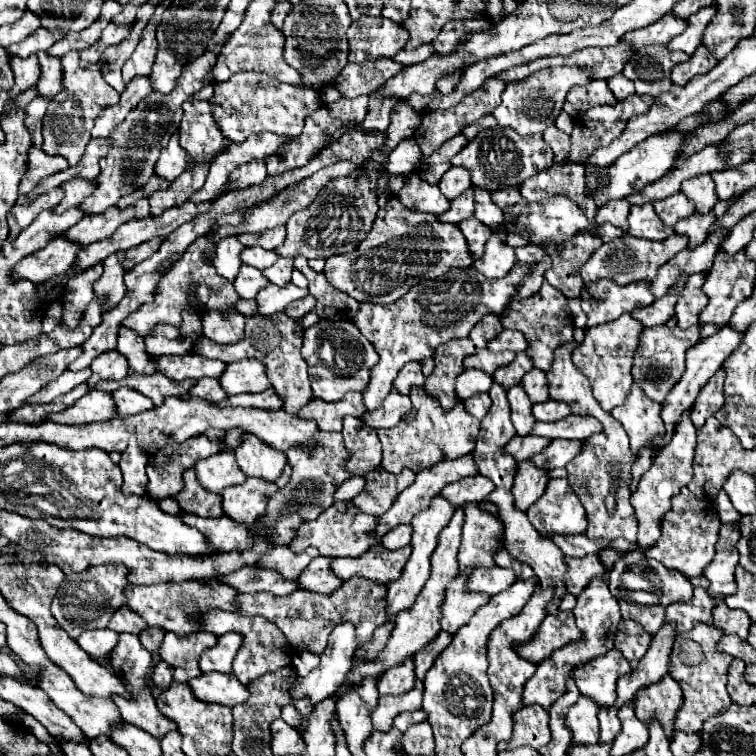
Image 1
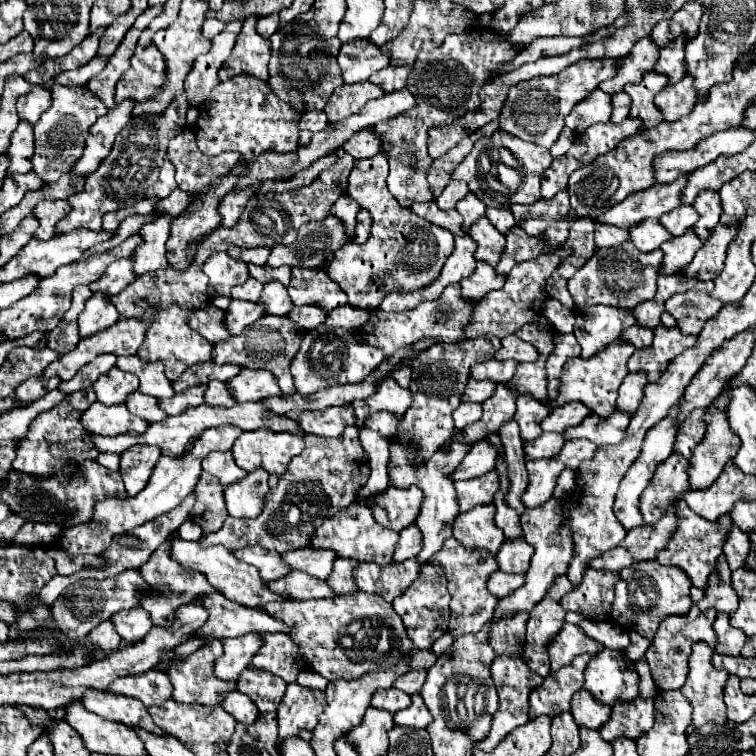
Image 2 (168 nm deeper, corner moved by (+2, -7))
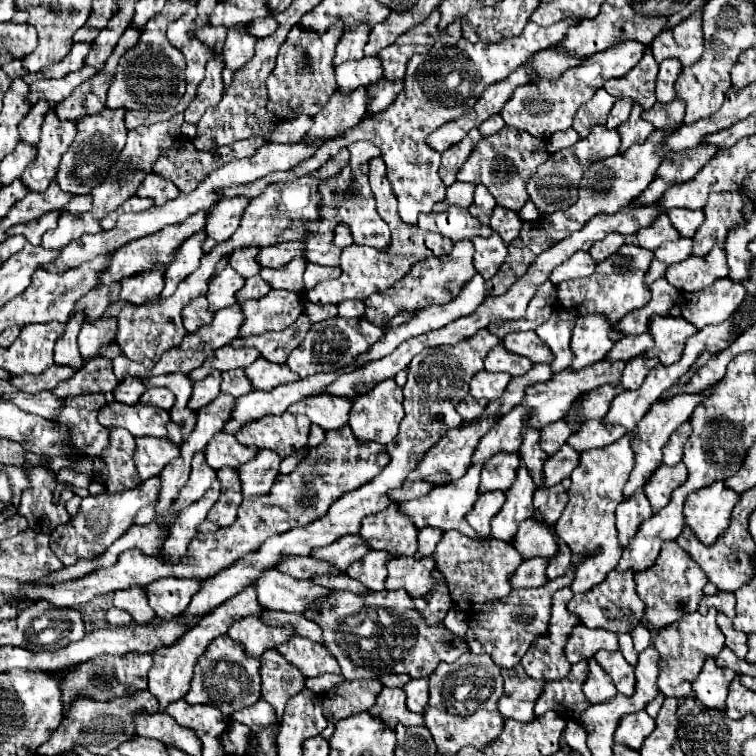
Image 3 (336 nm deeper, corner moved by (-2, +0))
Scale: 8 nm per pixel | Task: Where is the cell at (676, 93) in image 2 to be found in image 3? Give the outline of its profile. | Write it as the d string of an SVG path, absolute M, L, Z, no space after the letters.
M674 99L672 103L654 103L644 117L654 123L656 129L676 129L682 125L686 113L686 103L680 99Z

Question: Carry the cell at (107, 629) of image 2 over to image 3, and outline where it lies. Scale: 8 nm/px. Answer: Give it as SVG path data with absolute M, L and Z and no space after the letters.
M110 607L108 613L106 613L106 621L112 625L112 627L128 627L132 625L130 621L130 615L122 609L116 609L116 607Z

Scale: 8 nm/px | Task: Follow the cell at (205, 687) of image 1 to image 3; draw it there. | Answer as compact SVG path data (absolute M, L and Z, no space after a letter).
M258 699L256 705L252 707L246 707L246 709L240 709L240 711L234 711L232 713L232 719L244 723L250 727L252 733L268 727L270 723L276 721L276 715L274 715L274 709L270 707L270 703L266 703L264 699Z

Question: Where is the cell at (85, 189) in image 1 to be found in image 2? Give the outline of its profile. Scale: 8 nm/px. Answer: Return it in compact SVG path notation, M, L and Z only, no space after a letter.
M54 200L54 202L40 202L32 216L38 220L38 230L34 232L36 240L50 240L54 238L54 228L58 224L58 220L62 220L62 216L66 216L66 212L70 212L70 204L66 200Z

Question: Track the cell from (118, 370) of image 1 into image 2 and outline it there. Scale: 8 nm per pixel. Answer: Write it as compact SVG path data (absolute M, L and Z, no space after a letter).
M112 368L108 372L108 376L100 376L100 380L92 388L102 404L106 404L106 406L124 404L128 394L138 390L138 378L134 374Z

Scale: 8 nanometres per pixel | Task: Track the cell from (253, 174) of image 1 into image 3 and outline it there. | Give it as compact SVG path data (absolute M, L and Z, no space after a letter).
M232 197L216 201L212 205L212 209L206 215L206 231L210 233L210 237L206 237L206 253L214 245L226 241L238 229L242 213L248 203L250 199L246 197Z

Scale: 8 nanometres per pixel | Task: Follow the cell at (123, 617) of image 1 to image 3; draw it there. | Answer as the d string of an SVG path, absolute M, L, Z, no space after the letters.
M130 587L130 589L114 593L114 605L118 609L128 611L138 625L148 625L154 617L154 611L148 607L142 587Z

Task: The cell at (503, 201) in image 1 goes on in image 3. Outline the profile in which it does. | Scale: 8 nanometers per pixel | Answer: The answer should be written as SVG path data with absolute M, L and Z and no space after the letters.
M496 205L494 213L490 217L490 227L500 233L504 243L510 243L518 235L518 229L522 227L522 219L518 217L516 211L510 211L506 207Z

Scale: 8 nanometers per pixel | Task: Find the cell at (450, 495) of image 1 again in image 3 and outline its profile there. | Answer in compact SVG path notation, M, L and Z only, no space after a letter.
M498 453L490 461L484 463L480 473L480 489L478 493L486 491L506 491L514 483L516 469L518 469L520 457L518 453Z

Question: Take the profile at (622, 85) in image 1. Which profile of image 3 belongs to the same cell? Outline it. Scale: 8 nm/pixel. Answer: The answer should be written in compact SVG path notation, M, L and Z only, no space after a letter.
M622 97L622 99L618 99L616 103L614 103L614 107L612 107L612 111L610 111L610 117L608 117L608 121L606 121L606 127L620 127L620 123L622 121L626 121L626 117L630 115L630 109L632 109L632 101L630 101L630 97Z

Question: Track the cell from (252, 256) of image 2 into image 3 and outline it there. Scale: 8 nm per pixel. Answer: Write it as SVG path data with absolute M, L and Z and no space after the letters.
M246 247L246 249L236 249L230 257L228 257L228 263L244 277L252 277L252 275L258 275L260 271L260 265L256 261L256 255L258 255L258 249L254 247Z

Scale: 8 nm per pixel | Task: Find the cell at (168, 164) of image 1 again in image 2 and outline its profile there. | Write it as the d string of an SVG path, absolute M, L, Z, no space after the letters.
M166 158L166 160L164 160L164 166L162 166L162 170L160 170L158 180L152 184L150 194L162 200L162 198L166 198L174 188L176 188L176 180L174 180L174 166L172 166L172 164L170 164L170 160Z

